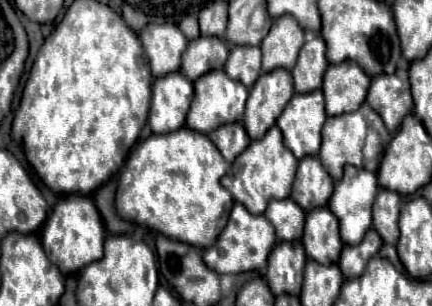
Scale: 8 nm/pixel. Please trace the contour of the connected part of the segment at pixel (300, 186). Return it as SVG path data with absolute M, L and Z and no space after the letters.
M303 157L297 167L293 181L291 199L297 201L305 211L315 207L325 207L333 193L333 179L325 173L317 157Z

